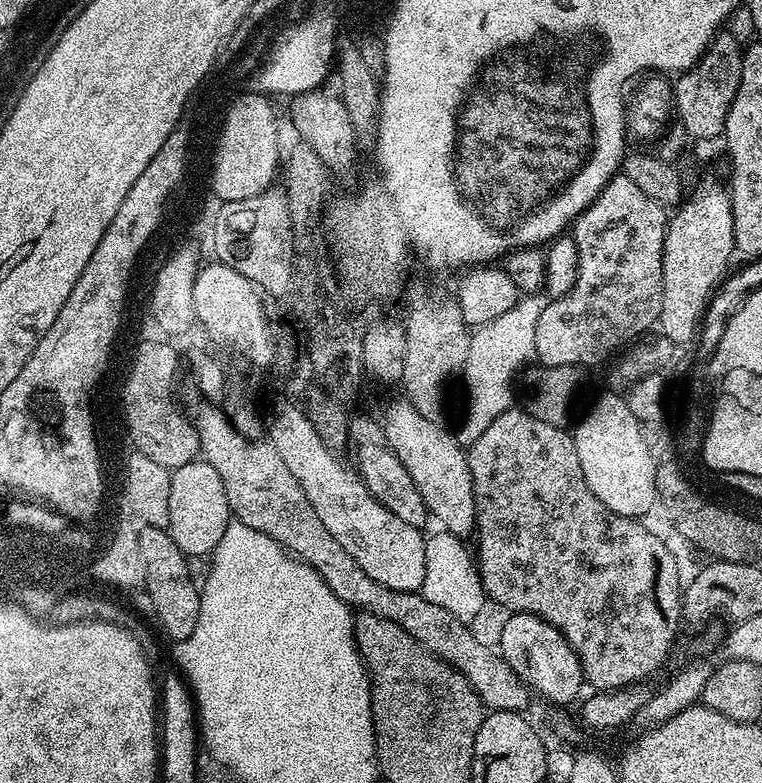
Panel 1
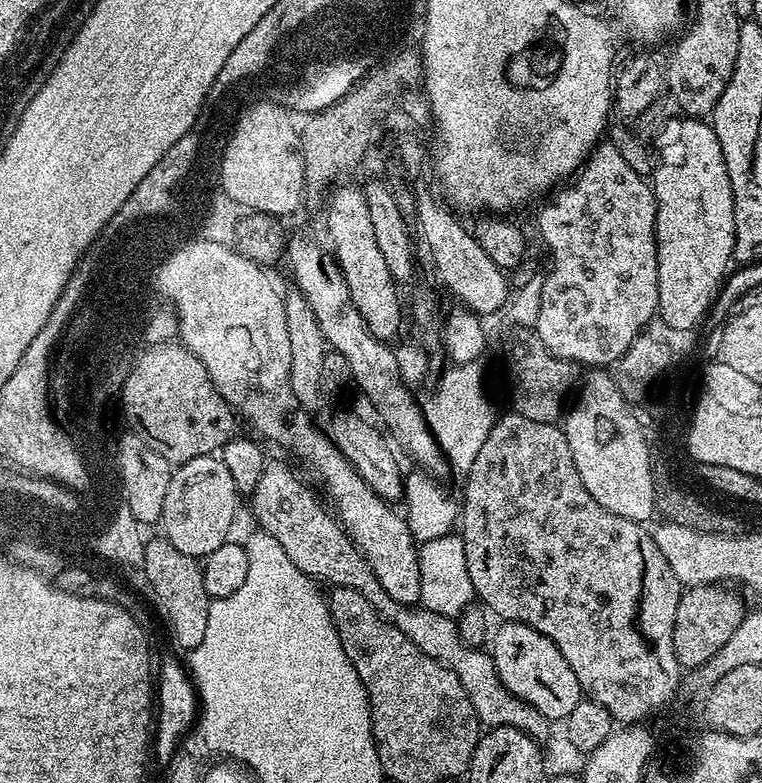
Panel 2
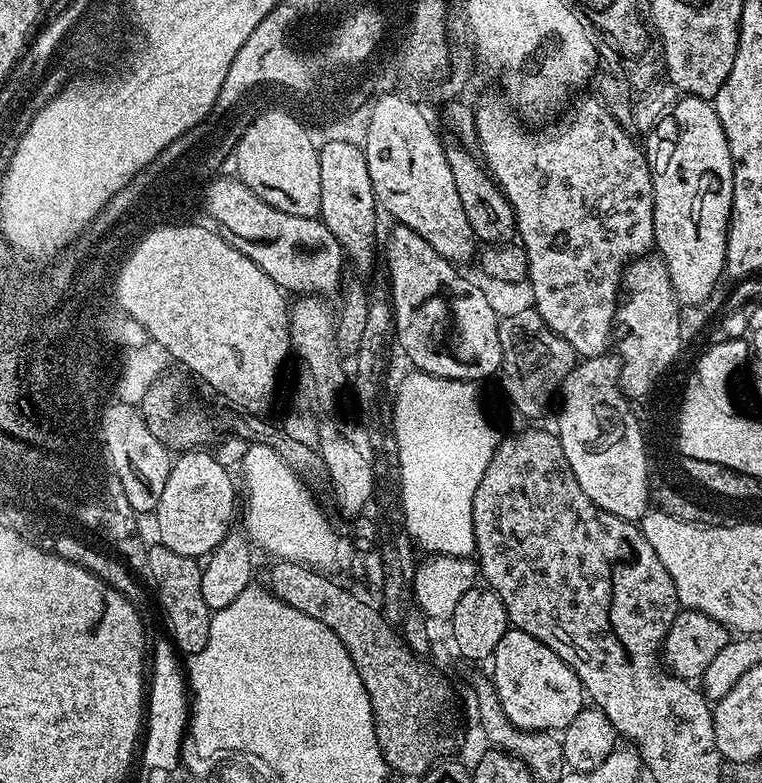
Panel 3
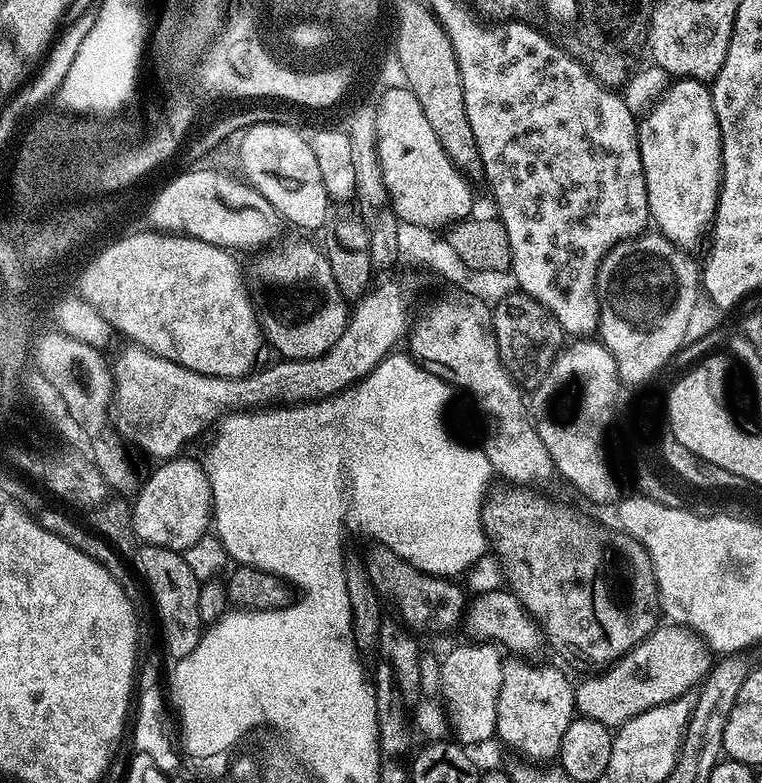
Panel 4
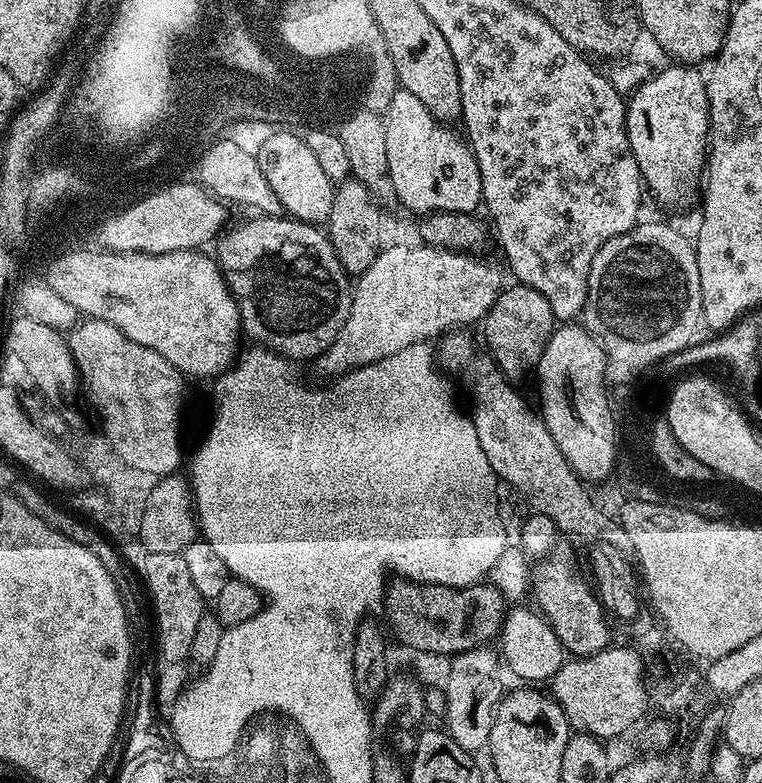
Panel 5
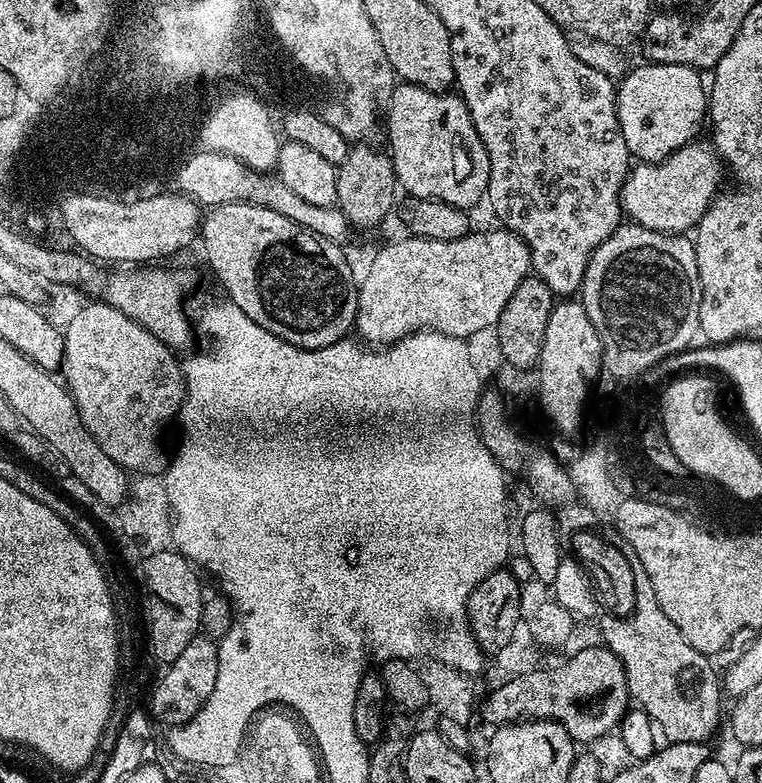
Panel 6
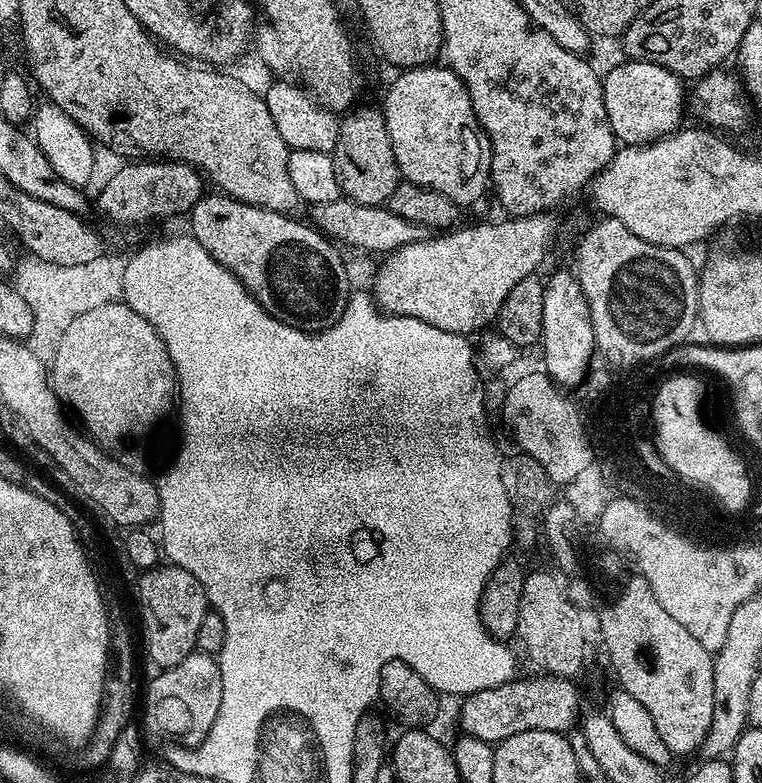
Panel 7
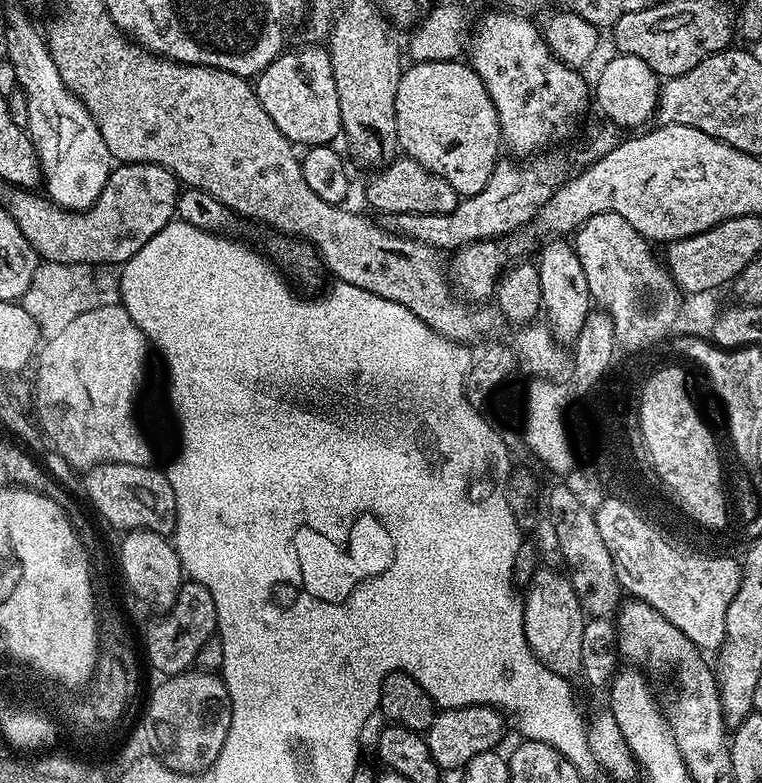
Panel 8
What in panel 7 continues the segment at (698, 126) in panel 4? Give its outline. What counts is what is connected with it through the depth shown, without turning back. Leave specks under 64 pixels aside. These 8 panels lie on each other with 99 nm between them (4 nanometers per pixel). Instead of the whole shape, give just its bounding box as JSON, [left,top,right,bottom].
[603,59,686,145]

